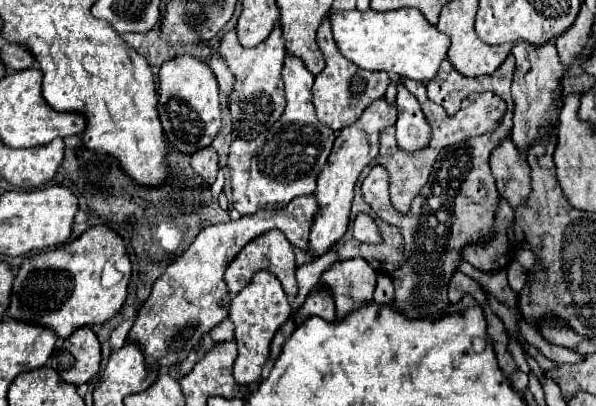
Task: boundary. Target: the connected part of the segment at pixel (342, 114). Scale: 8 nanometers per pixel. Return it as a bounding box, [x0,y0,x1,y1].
[313,17,389,131]

